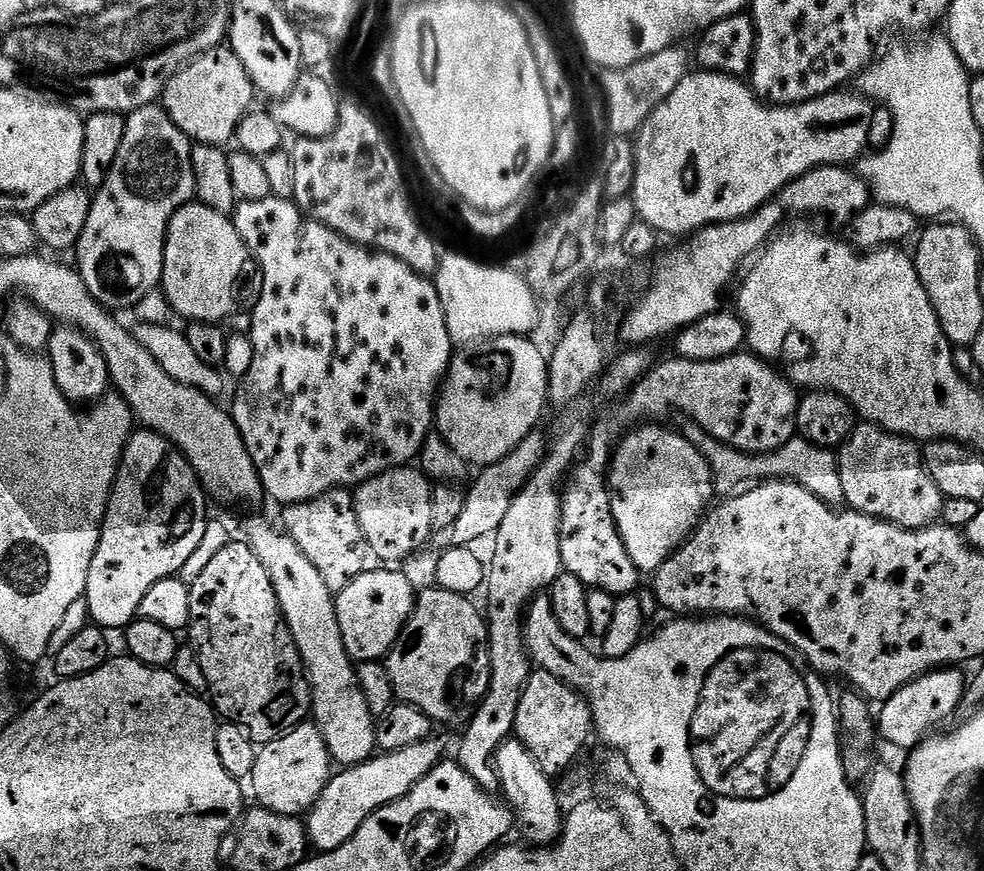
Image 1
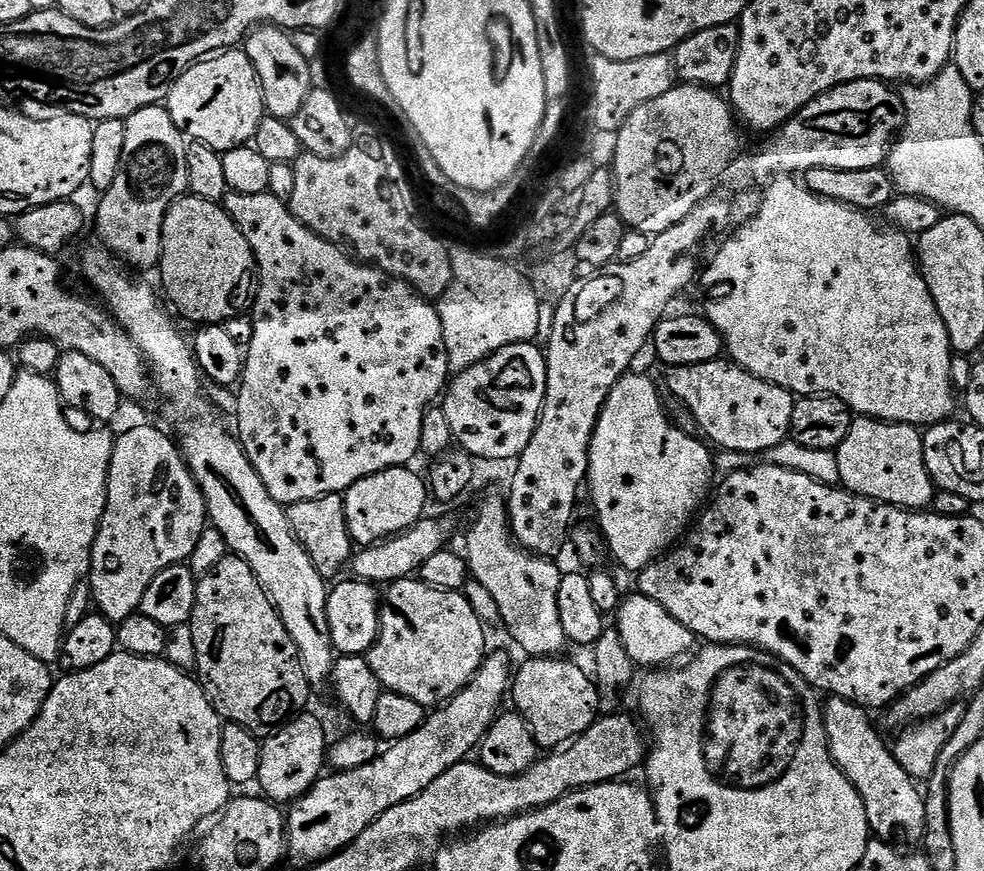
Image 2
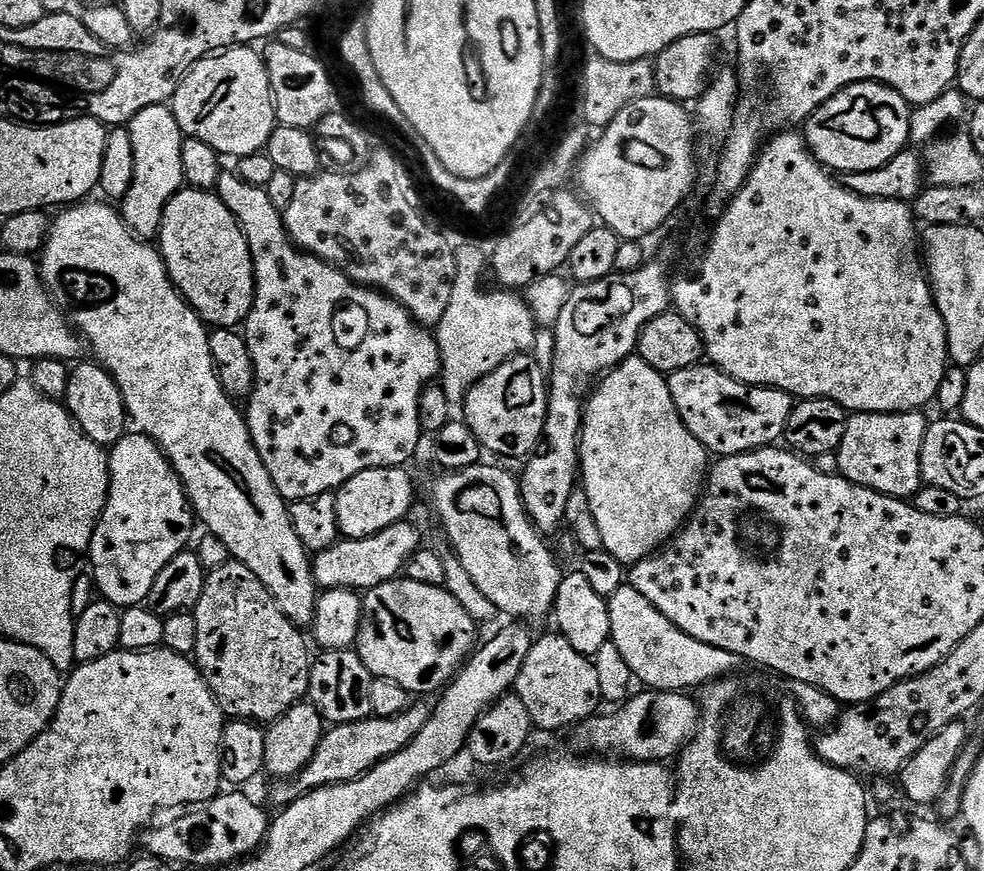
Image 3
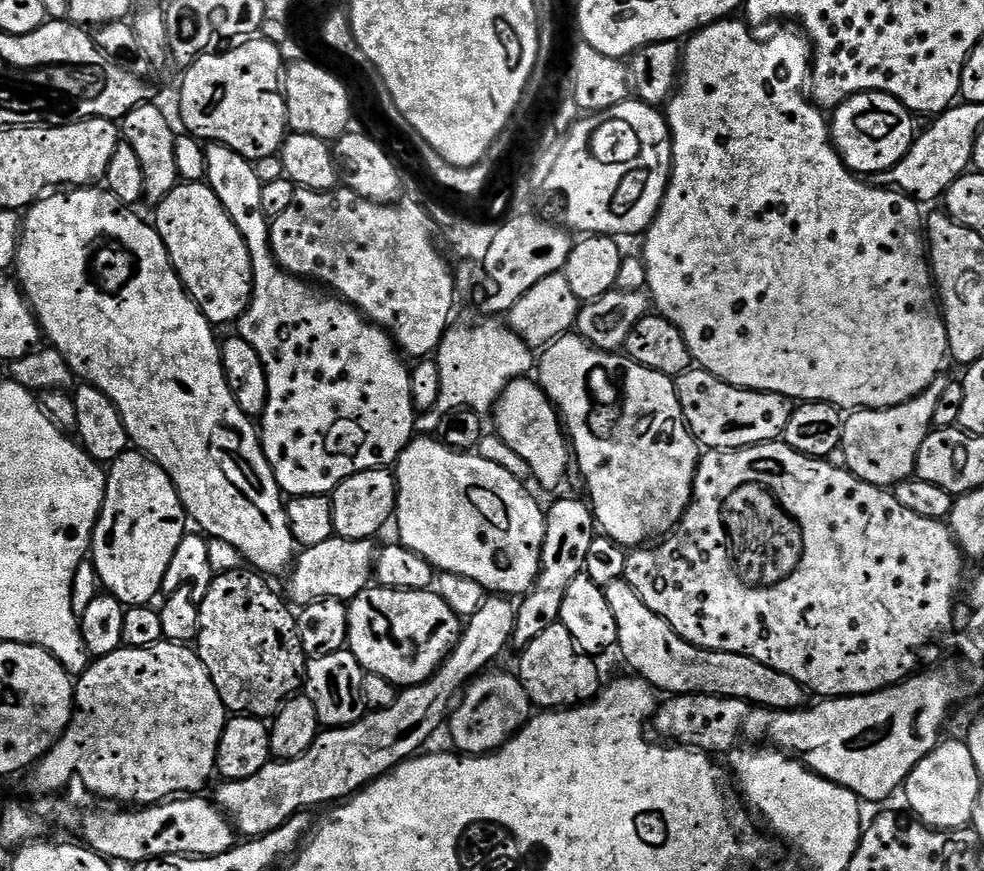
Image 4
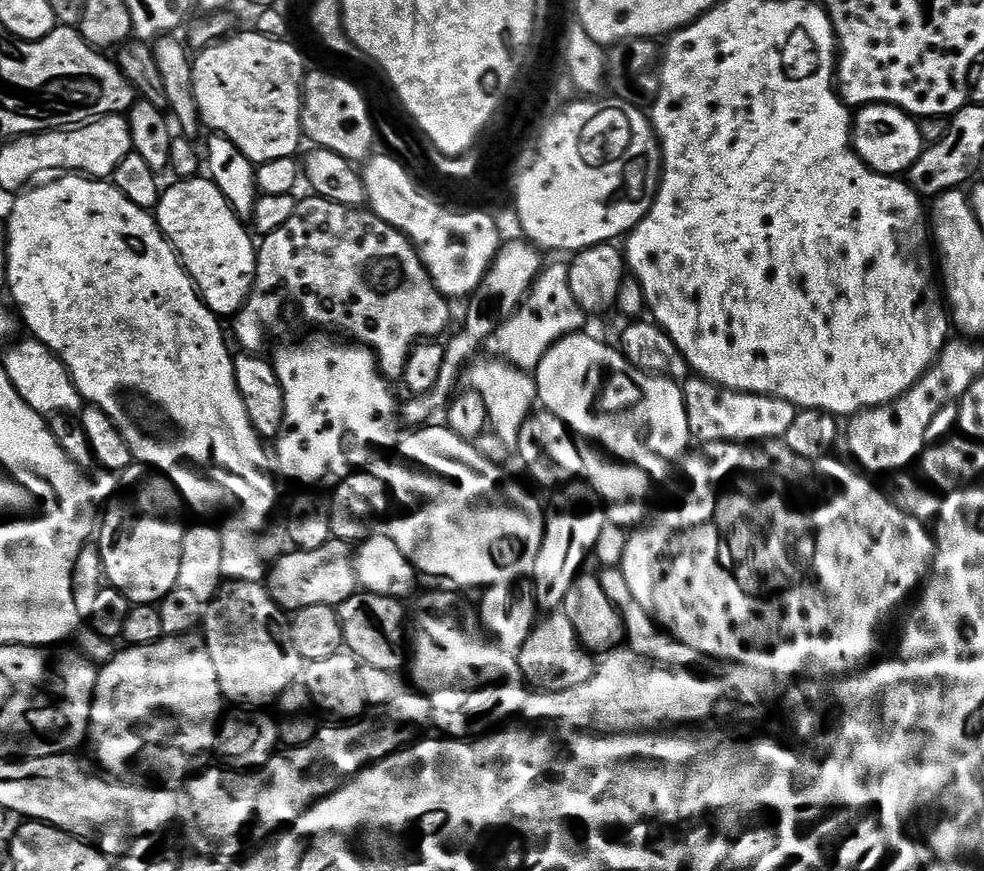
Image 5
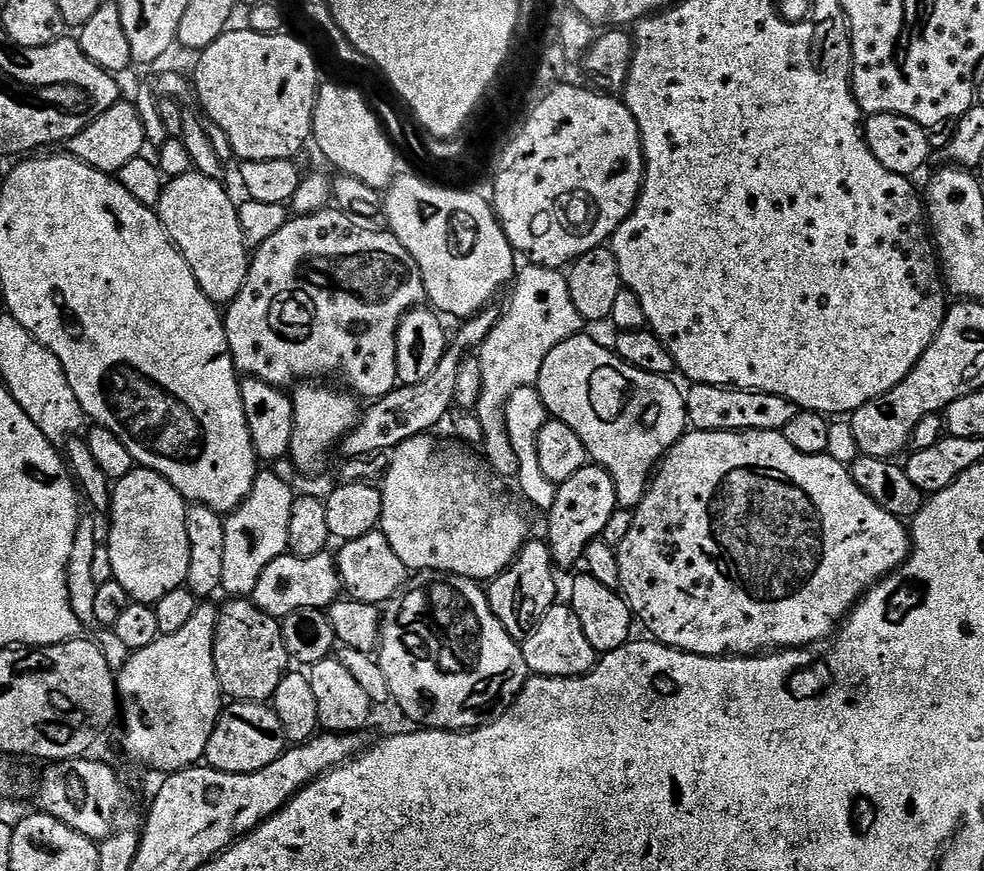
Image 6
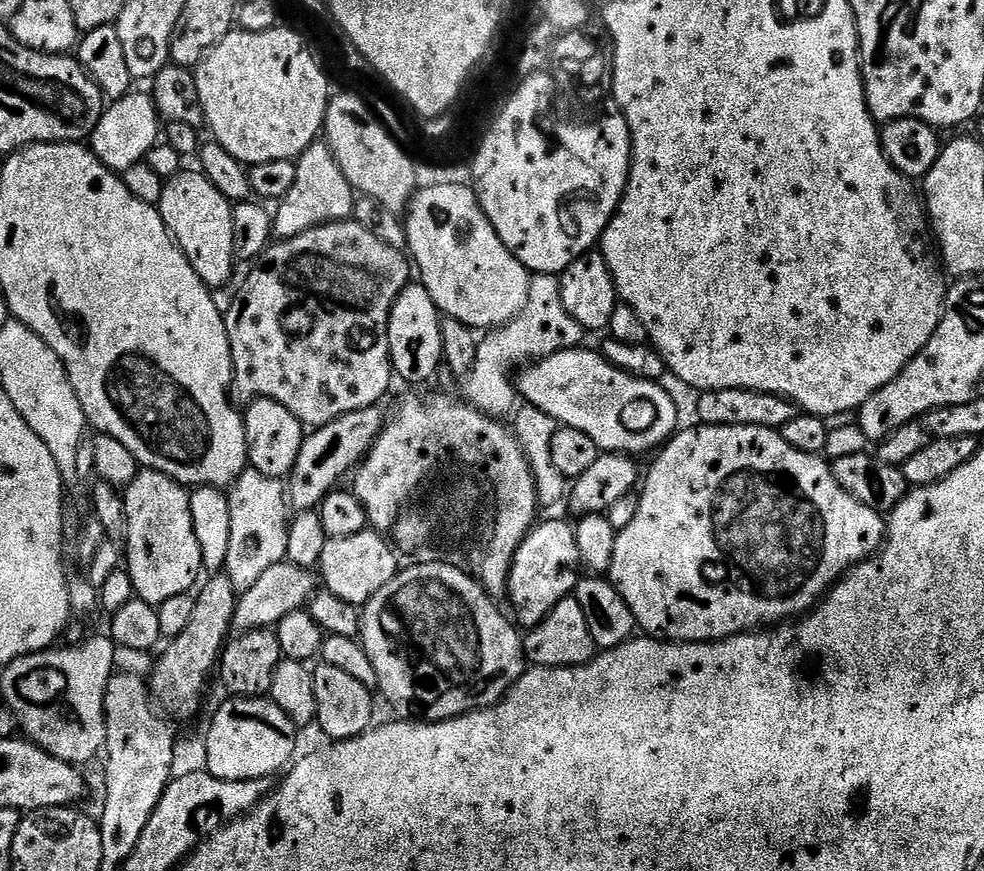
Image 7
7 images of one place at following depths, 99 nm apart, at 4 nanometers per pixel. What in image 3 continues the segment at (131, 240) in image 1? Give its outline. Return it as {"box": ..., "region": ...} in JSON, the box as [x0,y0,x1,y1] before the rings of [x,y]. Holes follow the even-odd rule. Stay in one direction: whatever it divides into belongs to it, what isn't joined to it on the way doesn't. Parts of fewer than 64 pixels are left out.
{"box":[118,104,186,241],"region":[[[168,104],[146,106],[127,125],[130,142],[134,142],[134,182],[119,201],[118,211],[124,217],[124,225],[141,240],[151,241],[159,237],[160,223],[166,206],[185,187],[182,174],[182,142],[186,138],[181,132]]]}

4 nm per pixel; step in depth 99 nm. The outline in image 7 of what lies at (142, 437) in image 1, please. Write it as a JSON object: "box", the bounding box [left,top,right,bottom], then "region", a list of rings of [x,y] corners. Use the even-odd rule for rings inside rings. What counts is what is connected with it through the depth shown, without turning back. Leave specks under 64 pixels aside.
{"box":[122,467,204,606],"region":[[[141,467],[122,495],[129,526],[126,571],[134,582],[136,596],[158,606],[166,598],[189,595],[197,587],[204,567],[190,518],[189,489],[158,470]]]}

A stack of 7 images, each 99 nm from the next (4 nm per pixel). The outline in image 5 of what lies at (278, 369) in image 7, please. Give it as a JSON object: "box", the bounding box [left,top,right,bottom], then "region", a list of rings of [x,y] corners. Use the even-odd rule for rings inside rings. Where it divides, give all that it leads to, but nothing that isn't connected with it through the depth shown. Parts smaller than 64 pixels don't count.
{"box":[231,194,452,382],"region":[[[308,194],[305,200],[297,203],[289,220],[278,226],[274,234],[259,241],[252,292],[231,324],[232,332],[241,344],[239,347],[243,351],[260,354],[265,351],[268,327],[278,323],[287,308],[300,308],[306,323],[317,324],[320,330],[335,330],[364,345],[376,356],[384,379],[400,382],[413,348],[425,338],[440,338],[449,331],[448,319],[452,312],[448,304],[449,301],[436,289],[430,274],[424,269],[416,247],[397,228],[382,222],[382,218],[370,210],[338,206],[338,202]]]}

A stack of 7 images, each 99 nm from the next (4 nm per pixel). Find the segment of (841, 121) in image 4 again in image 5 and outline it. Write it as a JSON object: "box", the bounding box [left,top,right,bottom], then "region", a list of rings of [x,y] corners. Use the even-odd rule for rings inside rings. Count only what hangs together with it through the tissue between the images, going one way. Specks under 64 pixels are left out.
{"box":[852,104,926,177],"region":[[[866,104],[855,113],[852,121],[852,147],[878,174],[899,177],[918,162],[926,139],[915,119],[893,104]]]}

